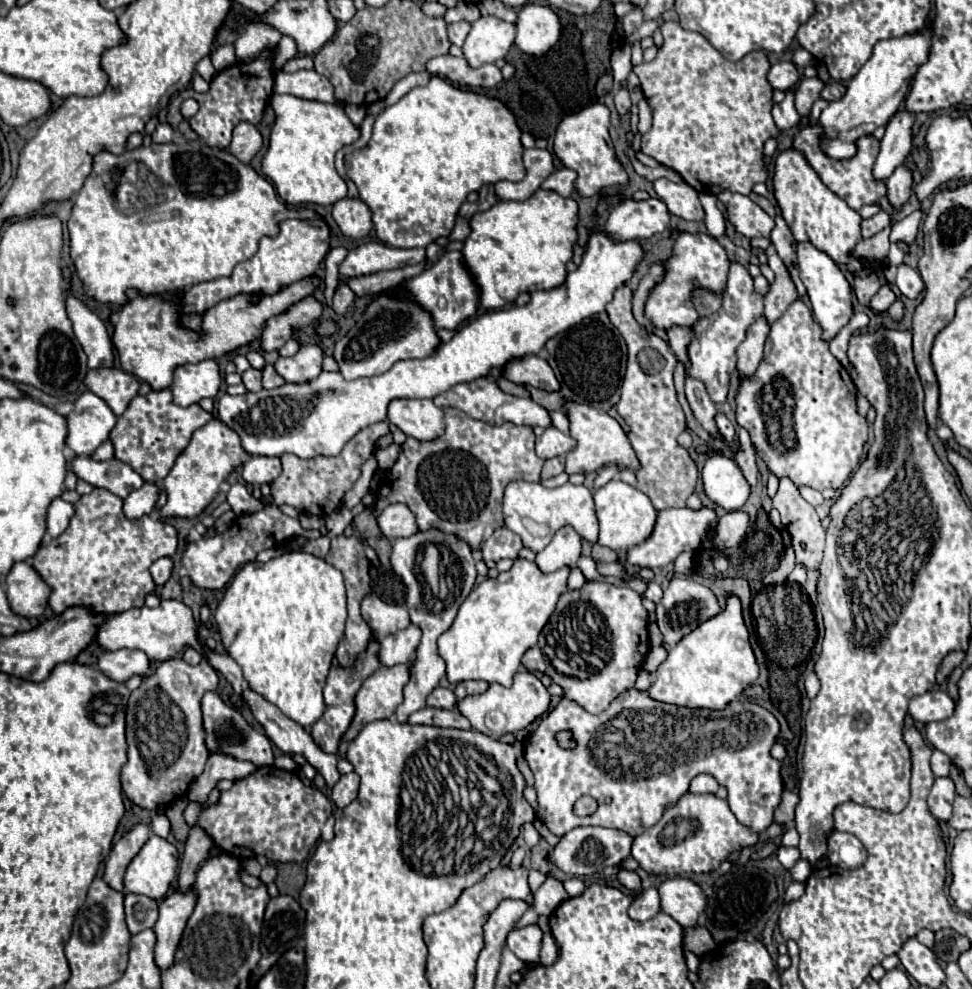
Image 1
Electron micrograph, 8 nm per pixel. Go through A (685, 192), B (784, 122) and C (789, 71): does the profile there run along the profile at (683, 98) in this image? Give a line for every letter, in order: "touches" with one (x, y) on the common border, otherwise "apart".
A: touches (692, 187)
B: touches (774, 118)
C: touches (767, 79)

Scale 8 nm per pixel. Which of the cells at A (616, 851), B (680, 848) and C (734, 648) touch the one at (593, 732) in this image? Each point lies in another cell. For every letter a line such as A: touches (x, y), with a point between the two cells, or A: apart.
A: touches (599, 826)
B: touches (661, 814)
C: touches (690, 707)

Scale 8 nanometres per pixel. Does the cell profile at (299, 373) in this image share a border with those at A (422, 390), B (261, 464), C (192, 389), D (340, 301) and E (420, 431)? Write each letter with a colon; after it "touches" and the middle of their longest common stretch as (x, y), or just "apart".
A: touches (306, 382)
B: apart
C: apart
D: apart
E: apart

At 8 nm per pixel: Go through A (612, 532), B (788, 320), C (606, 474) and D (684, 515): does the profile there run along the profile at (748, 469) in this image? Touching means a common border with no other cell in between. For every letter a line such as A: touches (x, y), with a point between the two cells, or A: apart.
A: apart
B: touches (750, 439)
C: apart
D: apart

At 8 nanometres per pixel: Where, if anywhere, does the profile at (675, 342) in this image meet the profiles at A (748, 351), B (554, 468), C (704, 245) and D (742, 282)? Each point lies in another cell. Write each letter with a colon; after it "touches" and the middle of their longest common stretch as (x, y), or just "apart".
A: apart
B: apart
C: touches (678, 326)
D: touches (688, 344)

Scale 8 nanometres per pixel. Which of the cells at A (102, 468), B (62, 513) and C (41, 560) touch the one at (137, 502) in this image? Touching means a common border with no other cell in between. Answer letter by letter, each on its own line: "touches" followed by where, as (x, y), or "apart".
A: touches (134, 490)
B: apart
C: touches (134, 518)

